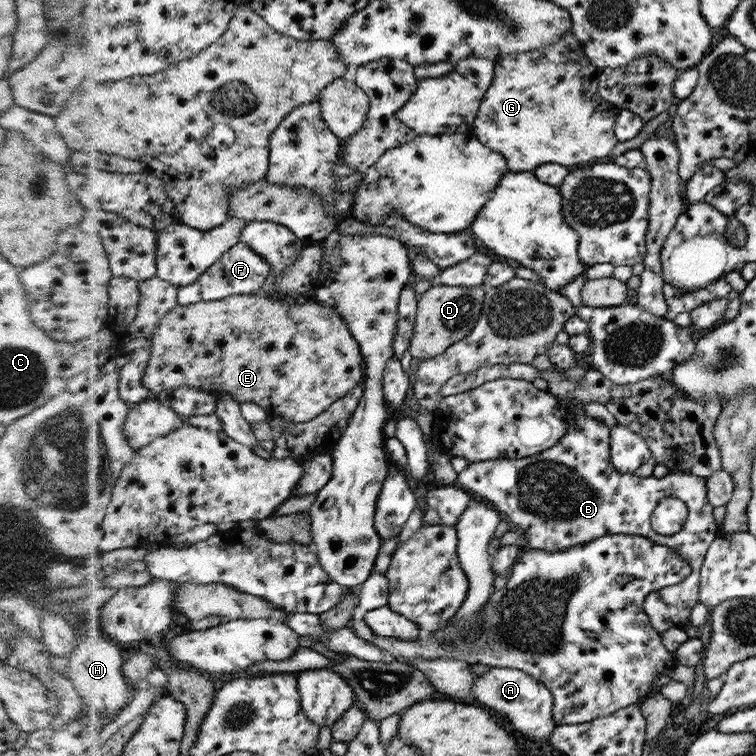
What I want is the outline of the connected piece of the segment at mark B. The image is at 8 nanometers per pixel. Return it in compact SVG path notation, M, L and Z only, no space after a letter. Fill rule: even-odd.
M574 399L559 401L564 410L572 415L572 423L568 427L567 434L555 446L552 446L552 449L526 458L494 458L490 461L468 464L463 472L457 474L460 488L466 490L472 497L490 504L514 529L524 529L528 535L527 546L533 550L552 552L570 550L614 534L642 535L651 542L671 547L676 554L691 563L691 574L677 585L655 590L646 598L646 604L643 607L650 616L651 625L661 633L669 628L685 628L690 624L689 616L692 609L699 602L699 578L702 576L703 562L706 560L707 551L719 533L716 520L712 515L714 507L708 502L707 480L694 474L684 474L682 470L669 472L664 478L654 476L639 478L633 473L622 474L622 472L616 471L614 464L611 463L611 430L602 422L588 416L584 403L578 403ZM668 497L683 499L690 511L686 527L673 536L658 534L651 522L656 505Z

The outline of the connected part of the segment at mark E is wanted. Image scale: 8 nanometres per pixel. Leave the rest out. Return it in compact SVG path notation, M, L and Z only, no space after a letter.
M259 293L256 295L234 295L219 301L202 301L196 304L183 305L179 304L170 314L167 314L159 322L159 329L154 338L153 353L150 365L148 365L146 385L151 387L156 398L165 395L168 391L176 390L179 386L193 386L207 390L214 395L218 392L229 392L233 394L240 403L254 401L266 409L269 419L272 417L284 417L294 423L310 422L330 410L336 400L340 400L344 395L350 392L355 386L361 384L365 376L365 359L359 341L354 337L347 321L338 313L335 308L322 304L317 300L308 302L284 302L271 298L269 295Z

